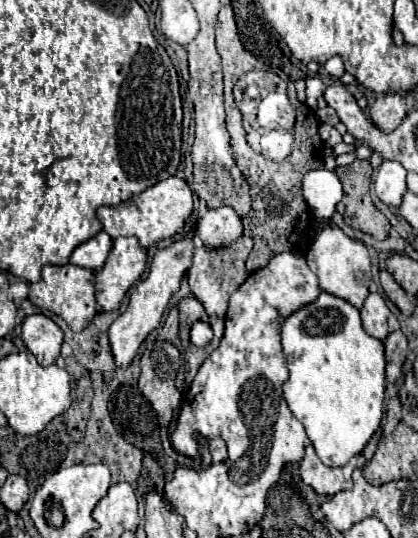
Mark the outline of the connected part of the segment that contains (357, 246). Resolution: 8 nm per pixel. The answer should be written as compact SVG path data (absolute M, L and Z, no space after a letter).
M329 226L321 230L321 234L315 238L309 254L307 254L309 268L319 278L319 288L323 292L329 292L337 298L347 300L355 308L361 308L367 294L369 294L369 282L371 282L371 262L369 252L365 244L353 242L349 236L343 234L339 226Z

